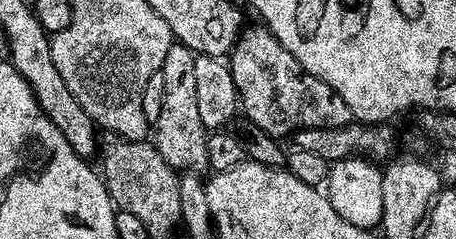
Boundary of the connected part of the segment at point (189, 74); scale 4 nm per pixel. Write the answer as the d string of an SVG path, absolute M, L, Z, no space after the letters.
M174 43L167 50L166 60L158 72L163 79L162 113L158 113L158 121L154 124L154 145L166 165L177 173L200 173L208 167L206 141L210 131L202 125L202 117L198 117L198 101L194 101L194 63L195 54L184 44Z

